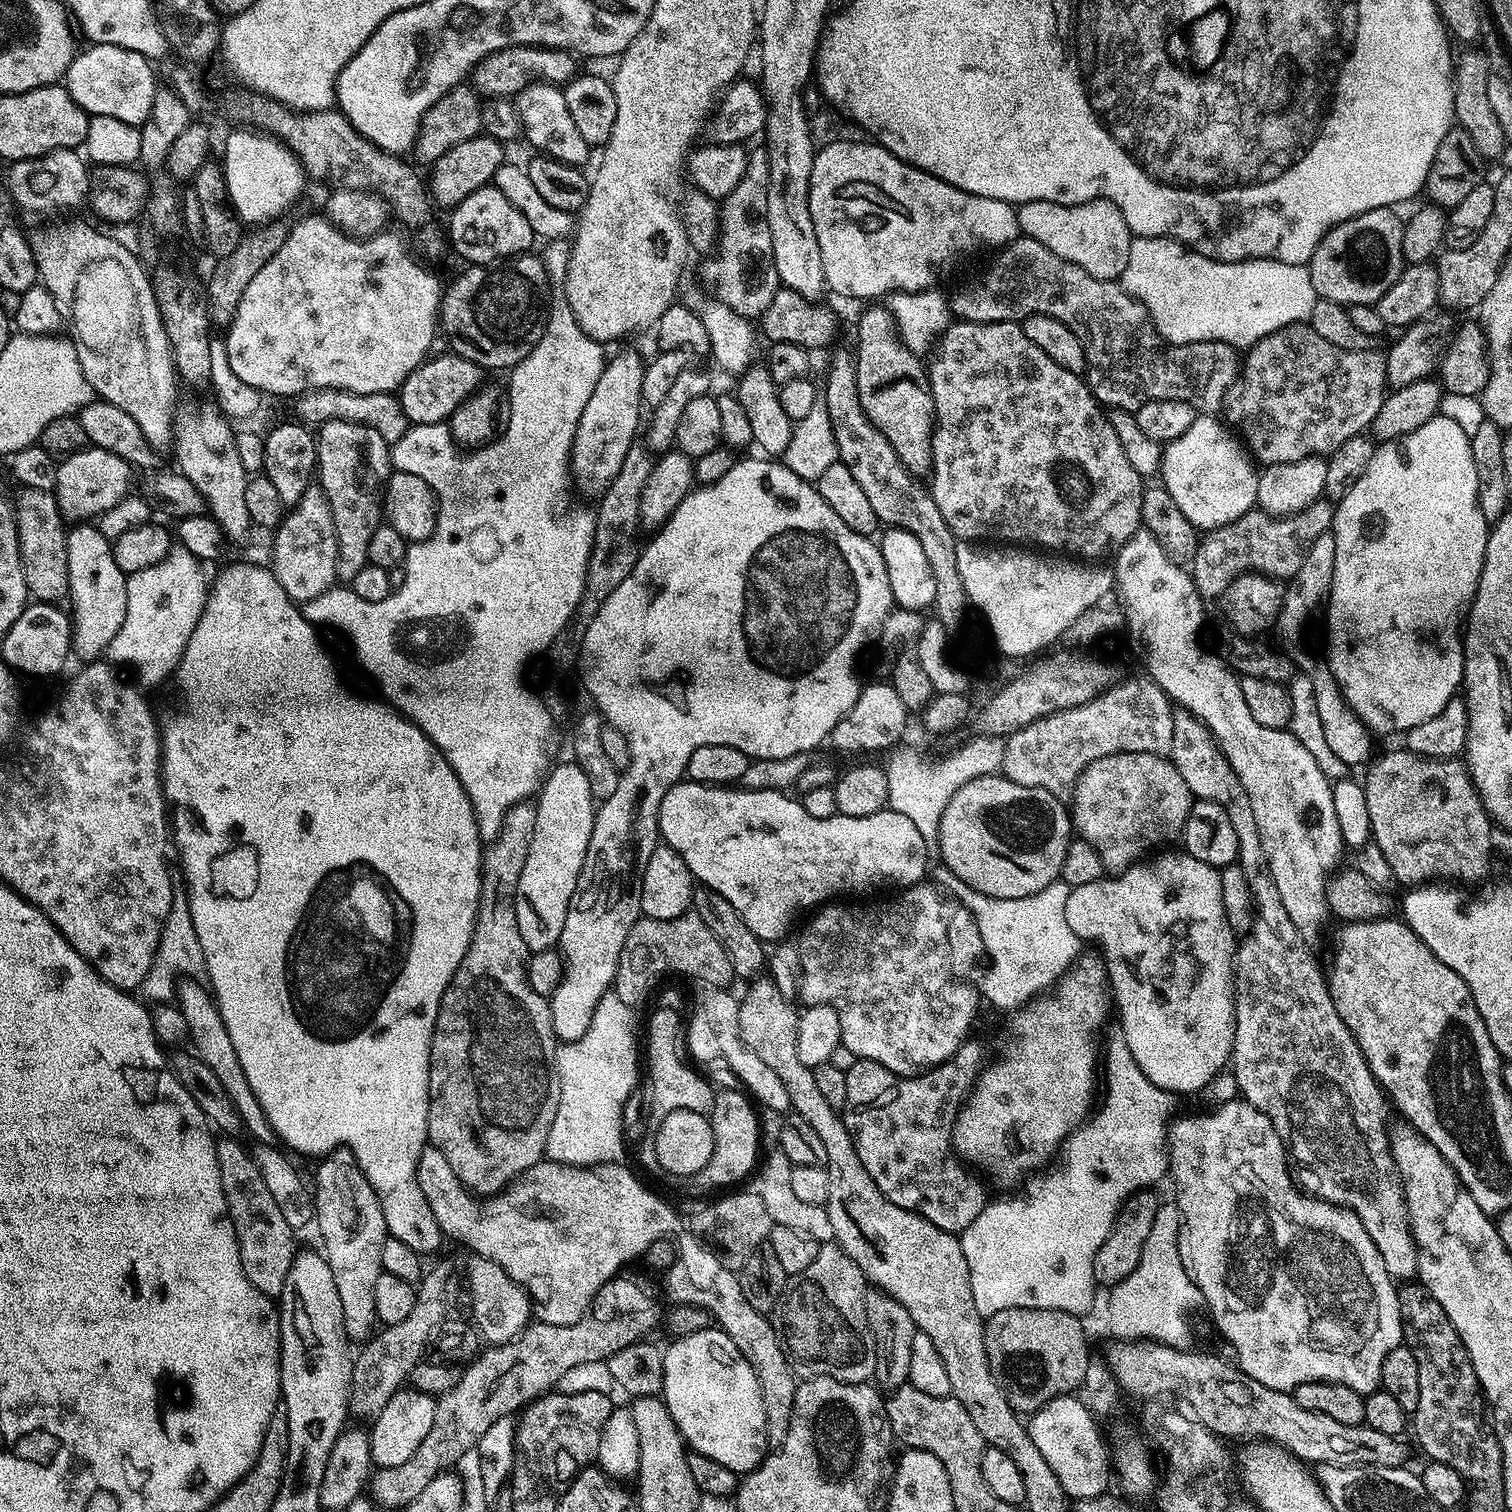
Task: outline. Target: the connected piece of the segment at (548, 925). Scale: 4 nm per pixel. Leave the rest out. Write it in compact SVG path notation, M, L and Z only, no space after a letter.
M575 762L560 764L552 773L550 772L543 777L542 787L538 792L540 800L535 801L534 838L530 838L530 854L526 854L526 866L522 866L522 874L518 878L516 887L518 930L522 930L522 938L526 942L529 953L547 952L555 949L560 943L570 898L574 894L580 871L584 865L596 817L590 782L586 782L586 774Z

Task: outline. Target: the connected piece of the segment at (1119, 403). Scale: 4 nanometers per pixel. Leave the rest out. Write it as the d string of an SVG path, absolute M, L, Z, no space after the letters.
M1019 235L1011 244L999 249L992 268L984 272L981 280L976 280L972 288L951 299L951 313L961 321L974 323L990 323L992 321L1023 322L1028 316L1046 314L1050 318L1058 318L1084 344L1088 354L1088 371L1086 384L1091 395L1100 401L1101 405L1121 412L1135 413L1146 402L1151 400L1181 400L1190 402L1197 413L1216 414L1221 411L1224 395L1238 375L1238 352L1229 344L1217 340L1210 342L1194 342L1193 344L1170 344L1160 337L1160 332L1154 322L1148 317L1146 306L1138 302L1115 280L1094 278L1086 270L1066 258L1054 254L1038 242L1034 237Z

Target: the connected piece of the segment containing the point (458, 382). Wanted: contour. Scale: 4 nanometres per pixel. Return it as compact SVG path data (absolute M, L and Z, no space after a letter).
M436 354L425 359L423 364L419 364L404 379L398 389L405 418L412 424L445 423L452 417L459 404L481 387L480 375L482 375L482 369L479 364L455 354Z

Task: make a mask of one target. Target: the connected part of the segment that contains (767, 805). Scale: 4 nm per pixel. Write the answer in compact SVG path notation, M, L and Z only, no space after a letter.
M681 782L668 791L666 798L660 803L660 826L659 835L663 843L669 844L673 850L686 862L686 866L692 871L693 877L707 889L713 890L726 898L734 910L741 916L743 922L761 941L780 942L785 939L788 927L792 924L792 915L796 908L815 909L825 902L831 901L839 892L864 892L875 884L896 884L895 886L907 886L916 884L925 879L924 871L928 868L929 841L924 840L919 833L918 827L910 822L910 818L900 812L885 810L878 814L866 814L866 818L854 818L853 816L835 816L834 818L813 818L806 814L803 803L799 799L791 800L784 792L774 790L754 790L753 792L741 790L736 786L713 786L710 784L694 784Z

